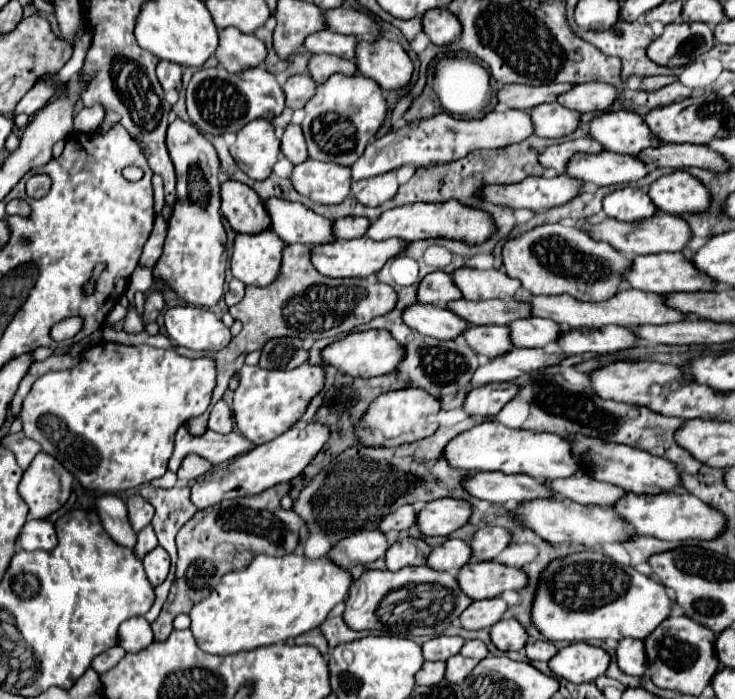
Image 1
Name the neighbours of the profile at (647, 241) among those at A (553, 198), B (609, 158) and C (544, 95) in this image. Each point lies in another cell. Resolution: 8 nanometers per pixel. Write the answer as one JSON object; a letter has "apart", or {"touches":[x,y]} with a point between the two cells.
{"A":"apart","B":"apart","C":"apart"}

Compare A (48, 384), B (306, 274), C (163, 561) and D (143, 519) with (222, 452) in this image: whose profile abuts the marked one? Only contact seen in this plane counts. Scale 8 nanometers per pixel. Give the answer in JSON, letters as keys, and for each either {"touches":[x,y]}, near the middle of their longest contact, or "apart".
{"A":{"touches":[174,445]},"B":{"touches":[193,434]},"C":"apart","D":"apart"}

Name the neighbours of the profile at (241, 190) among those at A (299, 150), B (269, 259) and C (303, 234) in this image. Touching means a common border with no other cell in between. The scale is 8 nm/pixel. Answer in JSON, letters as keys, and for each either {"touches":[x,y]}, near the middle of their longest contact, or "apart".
{"A":"apart","B":{"touches":[254,234]},"C":{"touches":[268,214]}}

